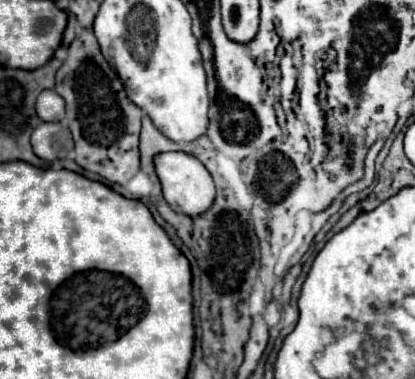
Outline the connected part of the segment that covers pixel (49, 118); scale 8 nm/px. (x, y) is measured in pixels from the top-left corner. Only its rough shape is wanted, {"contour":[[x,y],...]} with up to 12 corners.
{"contour":[[53,90],[37,96],[37,116],[45,122],[65,118],[65,100]]}

